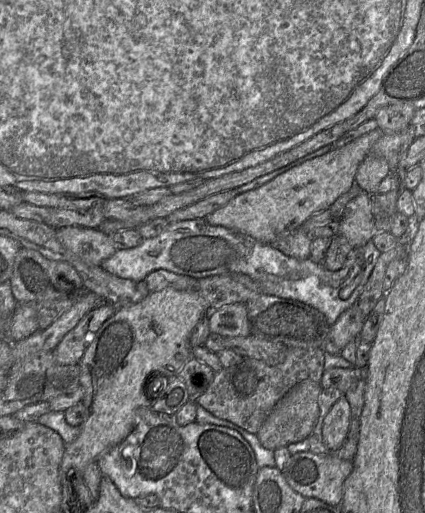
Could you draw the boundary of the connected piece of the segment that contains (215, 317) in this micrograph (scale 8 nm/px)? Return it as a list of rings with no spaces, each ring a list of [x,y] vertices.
[[[235,303],[217,310],[211,310],[208,319],[212,334],[224,338],[250,336],[247,307],[244,303]]]

